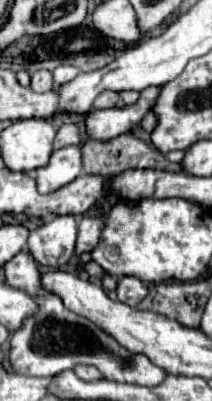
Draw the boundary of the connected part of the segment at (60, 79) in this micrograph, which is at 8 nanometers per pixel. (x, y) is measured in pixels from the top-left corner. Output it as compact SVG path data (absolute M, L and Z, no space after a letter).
M59 66L53 70L53 78L55 78L55 86L61 86L69 80L73 80L81 70L75 68L75 66Z

